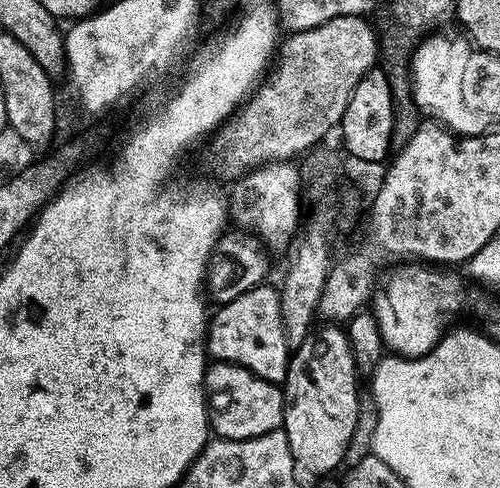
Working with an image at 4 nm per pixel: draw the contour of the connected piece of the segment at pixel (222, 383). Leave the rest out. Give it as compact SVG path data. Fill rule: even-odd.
M214 360L206 367L204 389L208 426L217 437L248 440L283 429L286 396L279 383L264 380L243 366Z

